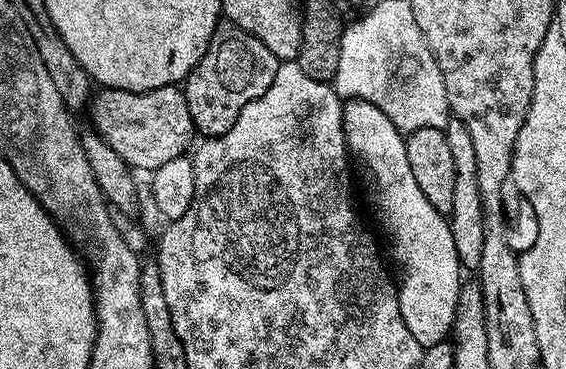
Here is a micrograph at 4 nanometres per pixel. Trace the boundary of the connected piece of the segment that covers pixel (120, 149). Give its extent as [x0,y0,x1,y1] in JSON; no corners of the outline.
[89,86,196,171]

